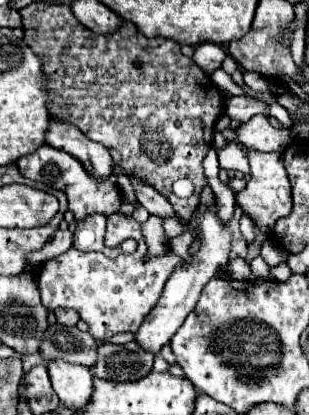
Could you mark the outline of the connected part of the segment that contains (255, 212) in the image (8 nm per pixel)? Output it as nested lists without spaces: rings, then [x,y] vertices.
[[[252,153],[250,155],[250,181],[236,195],[236,205],[266,235],[274,231],[274,225],[278,219],[290,215],[292,195],[290,195],[290,181],[286,177],[286,169],[282,165],[282,153]]]

